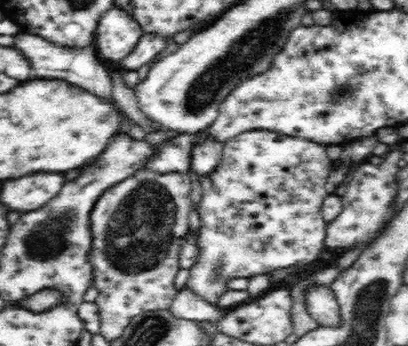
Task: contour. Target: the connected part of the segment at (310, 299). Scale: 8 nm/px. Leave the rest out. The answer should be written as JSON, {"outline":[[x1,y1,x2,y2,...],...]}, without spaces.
{"outline":[[309,284,303,294,307,312,319,325,336,325,339,316,339,303,329,285]]}

